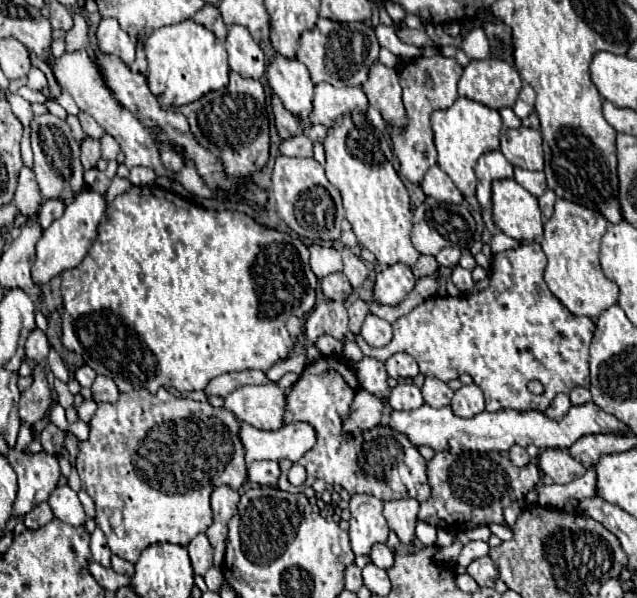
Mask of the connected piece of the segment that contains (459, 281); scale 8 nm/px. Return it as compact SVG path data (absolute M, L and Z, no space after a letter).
M457 266L457 268L453 270L451 280L453 280L453 284L455 284L461 292L467 292L467 290L471 290L471 288L473 288L471 272L469 272L469 270L465 270L465 268L461 268L461 266Z

